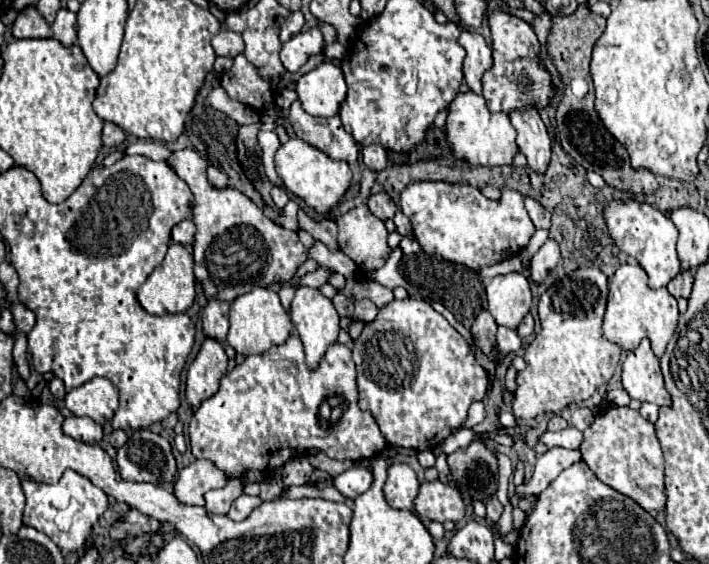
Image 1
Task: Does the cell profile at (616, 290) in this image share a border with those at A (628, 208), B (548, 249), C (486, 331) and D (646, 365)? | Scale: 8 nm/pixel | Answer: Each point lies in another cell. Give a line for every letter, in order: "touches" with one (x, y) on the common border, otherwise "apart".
A: touches (647, 279)
B: apart
C: apart
D: touches (651, 346)

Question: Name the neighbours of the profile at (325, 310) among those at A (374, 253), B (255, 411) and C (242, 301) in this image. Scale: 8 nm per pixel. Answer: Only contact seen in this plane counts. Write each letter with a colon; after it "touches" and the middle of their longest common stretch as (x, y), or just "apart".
A: apart
B: touches (304, 351)
C: touches (291, 322)

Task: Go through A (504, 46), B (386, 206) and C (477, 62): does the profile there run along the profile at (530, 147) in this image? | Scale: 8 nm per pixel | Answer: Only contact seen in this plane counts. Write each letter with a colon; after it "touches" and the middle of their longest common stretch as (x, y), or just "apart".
A: touches (523, 108)
B: apart
C: apart

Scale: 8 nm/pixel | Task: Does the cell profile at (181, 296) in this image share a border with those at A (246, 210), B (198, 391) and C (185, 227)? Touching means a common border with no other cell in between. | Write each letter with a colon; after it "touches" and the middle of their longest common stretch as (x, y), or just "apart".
A: touches (193, 264)
B: apart
C: touches (181, 244)

